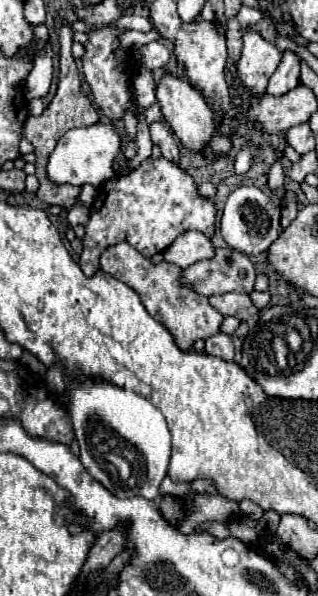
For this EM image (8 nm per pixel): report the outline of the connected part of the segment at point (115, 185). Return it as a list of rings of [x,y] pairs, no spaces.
[[[166,158],[144,160],[136,170],[110,178],[106,184],[98,186],[90,208],[90,220],[86,224],[86,234],[82,238],[84,250],[80,254],[80,268],[86,276],[92,276],[98,270],[100,254],[108,246],[122,240],[126,240],[146,258],[152,258],[156,252],[164,252],[182,232],[198,230],[212,238],[214,228],[214,204],[196,194],[194,180],[180,170],[178,164]]]

